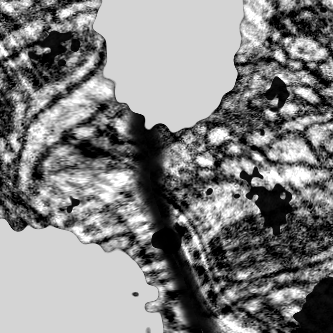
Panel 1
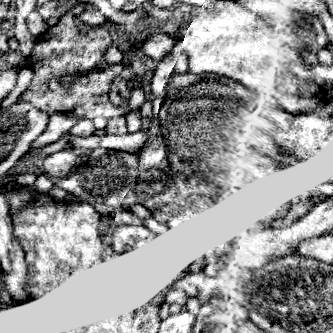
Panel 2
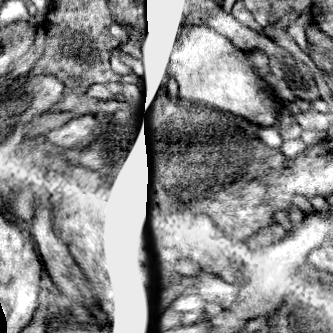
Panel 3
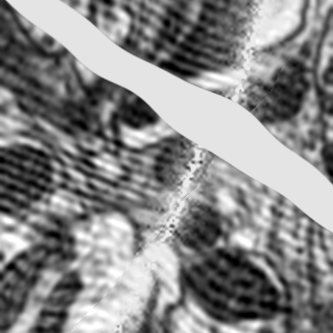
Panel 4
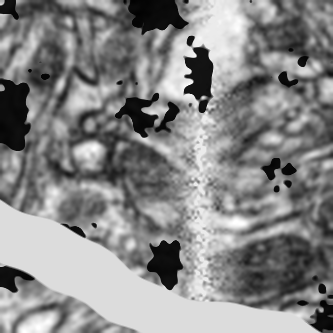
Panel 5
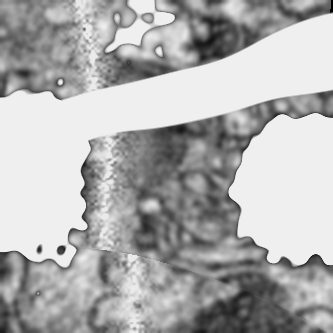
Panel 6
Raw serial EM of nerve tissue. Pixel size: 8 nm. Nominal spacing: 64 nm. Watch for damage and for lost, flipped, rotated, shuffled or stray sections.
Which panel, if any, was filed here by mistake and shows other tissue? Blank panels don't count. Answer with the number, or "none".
4

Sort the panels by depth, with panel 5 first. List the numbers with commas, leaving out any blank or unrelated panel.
5, 1, 6, 2, 3

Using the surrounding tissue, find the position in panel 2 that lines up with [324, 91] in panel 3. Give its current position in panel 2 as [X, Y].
[329, 39]

